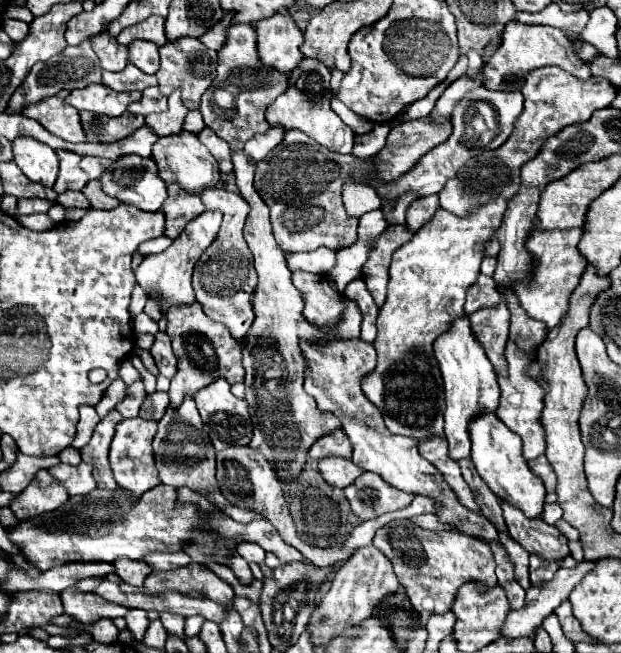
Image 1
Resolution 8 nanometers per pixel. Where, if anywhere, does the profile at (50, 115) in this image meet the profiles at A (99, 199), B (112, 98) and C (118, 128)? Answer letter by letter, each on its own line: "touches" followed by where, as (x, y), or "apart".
A: apart
B: touches (70, 104)
C: touches (82, 126)

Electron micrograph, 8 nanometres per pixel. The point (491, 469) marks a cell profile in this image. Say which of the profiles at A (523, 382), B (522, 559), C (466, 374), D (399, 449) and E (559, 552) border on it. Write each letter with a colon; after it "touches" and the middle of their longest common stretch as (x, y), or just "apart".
A: touches (514, 433)
B: apart
C: touches (469, 430)
D: apart
E: touches (519, 509)

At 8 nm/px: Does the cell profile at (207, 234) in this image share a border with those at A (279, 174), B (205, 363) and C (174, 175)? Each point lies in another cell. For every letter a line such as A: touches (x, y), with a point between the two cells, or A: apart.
A: apart
B: touches (178, 306)
C: apart

